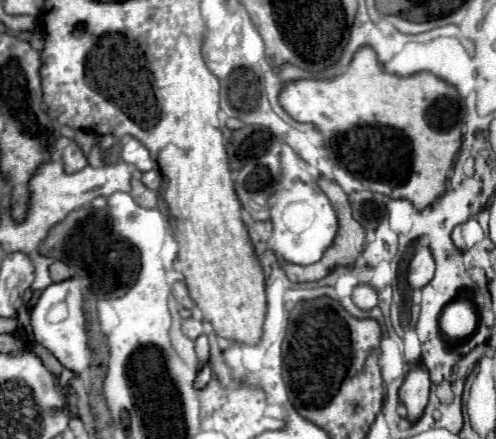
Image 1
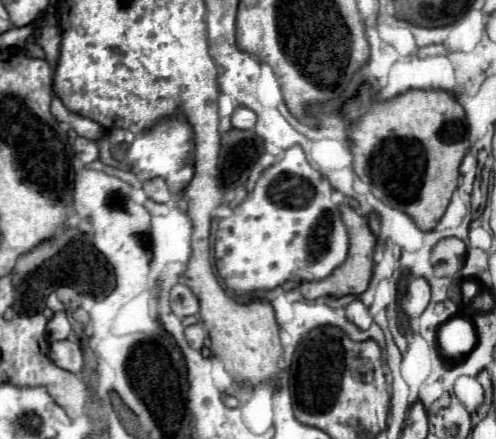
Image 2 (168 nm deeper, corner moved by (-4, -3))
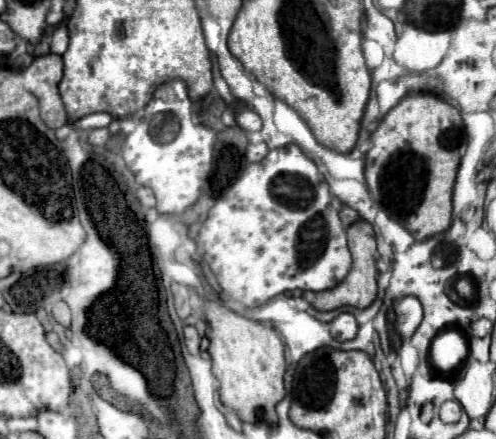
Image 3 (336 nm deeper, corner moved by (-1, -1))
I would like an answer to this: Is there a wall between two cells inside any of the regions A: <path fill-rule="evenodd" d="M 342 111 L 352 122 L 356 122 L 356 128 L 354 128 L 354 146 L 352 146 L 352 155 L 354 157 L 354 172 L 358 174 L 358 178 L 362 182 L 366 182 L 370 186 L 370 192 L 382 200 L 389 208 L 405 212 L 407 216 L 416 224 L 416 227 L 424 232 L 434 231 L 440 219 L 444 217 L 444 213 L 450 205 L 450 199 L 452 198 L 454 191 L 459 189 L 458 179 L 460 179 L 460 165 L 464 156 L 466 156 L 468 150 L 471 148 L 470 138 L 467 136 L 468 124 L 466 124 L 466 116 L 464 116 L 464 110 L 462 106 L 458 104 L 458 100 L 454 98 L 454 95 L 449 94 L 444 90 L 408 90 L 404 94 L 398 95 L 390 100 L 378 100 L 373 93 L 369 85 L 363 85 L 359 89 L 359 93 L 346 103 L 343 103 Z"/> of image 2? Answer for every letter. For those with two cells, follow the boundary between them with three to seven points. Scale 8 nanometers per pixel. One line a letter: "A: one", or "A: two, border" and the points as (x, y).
A: one

